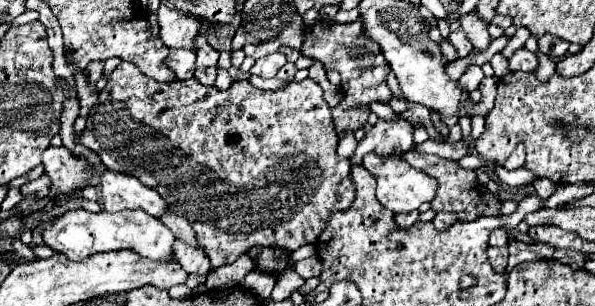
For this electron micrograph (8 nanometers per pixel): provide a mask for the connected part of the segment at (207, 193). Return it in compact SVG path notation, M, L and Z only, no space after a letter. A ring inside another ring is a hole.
M121 62L109 74L107 86L99 94L99 100L95 102L95 106L91 108L91 112L87 116L87 126L81 132L81 144L87 146L89 150L97 152L97 156L101 158L101 162L105 164L107 170L125 172L125 174L139 178L145 186L157 190L165 198L167 206L171 206L177 214L183 214L183 218L187 218L191 222L191 226L195 230L197 244L209 256L213 270L223 264L233 264L239 256L243 256L253 246L275 246L275 248L283 248L287 252L293 252L305 244L315 244L319 240L319 234L325 230L331 214L347 210L355 198L355 184L351 180L351 162L349 162L349 158L341 158L335 152L337 142L339 142L339 136L337 136L333 120L331 120L331 108L323 100L321 86L317 82L313 82L311 78L307 78L303 82L291 82L287 88L275 90L275 92L255 88L247 80L237 80L237 82L233 82L231 88L217 90L213 86L205 88L195 78L159 84L157 80L147 78L131 62Z

